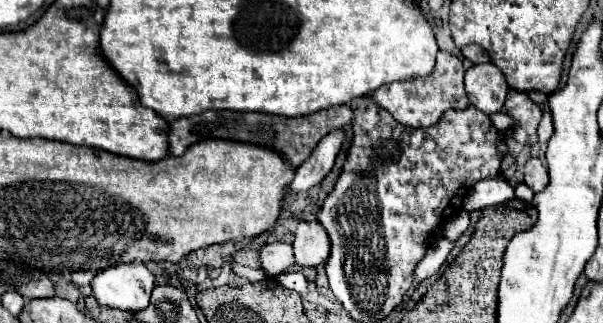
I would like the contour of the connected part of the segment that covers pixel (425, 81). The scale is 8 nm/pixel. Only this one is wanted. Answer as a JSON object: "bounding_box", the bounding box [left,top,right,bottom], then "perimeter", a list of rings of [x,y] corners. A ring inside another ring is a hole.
{"bounding_box":[370,50,468,128],"perimeter":[[[440,50],[436,66],[428,76],[416,76],[416,78],[410,78],[410,80],[380,86],[378,90],[374,90],[370,94],[370,98],[380,108],[386,108],[404,126],[412,126],[412,128],[432,126],[434,122],[440,120],[444,110],[450,110],[450,108],[464,110],[464,108],[468,108],[468,98],[464,94],[464,66],[462,66],[462,60],[454,54],[450,54],[450,52]]]}

